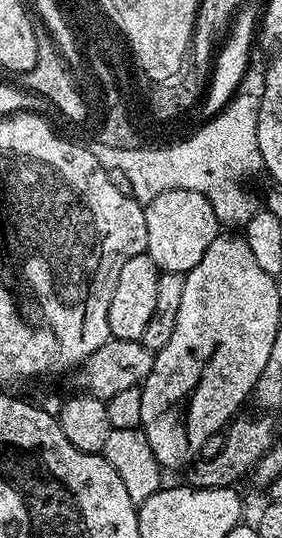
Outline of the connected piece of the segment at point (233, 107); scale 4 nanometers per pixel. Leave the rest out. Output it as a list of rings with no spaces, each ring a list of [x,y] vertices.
[[[237,93],[231,102],[224,107],[220,113],[209,117],[204,123],[201,130],[193,129],[188,135],[186,144],[183,147],[176,147],[176,150],[163,150],[149,153],[147,151],[135,151],[134,156],[113,153],[109,149],[95,149],[98,164],[102,164],[106,170],[113,168],[122,168],[122,173],[130,179],[132,192],[137,202],[147,204],[154,200],[154,196],[162,196],[162,192],[171,190],[189,190],[198,192],[210,200],[214,208],[216,218],[220,221],[221,227],[224,228],[242,228],[249,222],[258,209],[258,198],[251,194],[244,187],[244,181],[251,174],[261,173],[264,161],[258,152],[258,108],[260,99],[254,93],[244,94]]]

